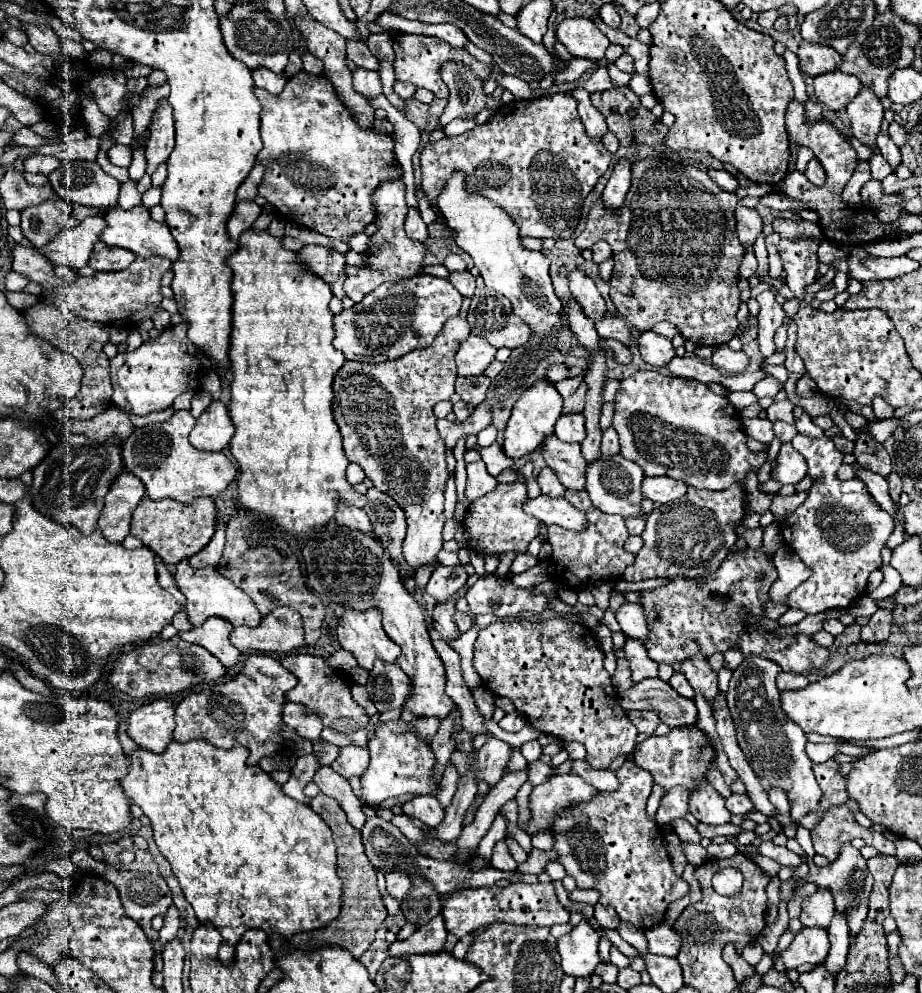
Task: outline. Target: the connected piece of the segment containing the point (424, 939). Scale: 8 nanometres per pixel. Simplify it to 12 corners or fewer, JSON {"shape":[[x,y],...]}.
{"shape":[[438,913],[408,939],[388,945],[388,955],[438,953],[446,941]]}

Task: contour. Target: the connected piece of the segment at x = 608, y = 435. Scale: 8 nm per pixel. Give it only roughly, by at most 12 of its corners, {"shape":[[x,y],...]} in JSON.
{"shape":[[610,425],[602,435],[602,455],[616,455],[618,433]]}

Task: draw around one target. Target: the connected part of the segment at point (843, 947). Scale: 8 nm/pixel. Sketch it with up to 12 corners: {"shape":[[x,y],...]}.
{"shape":[[836,913],[830,927],[828,973],[838,977],[848,959],[850,935],[844,915]]}

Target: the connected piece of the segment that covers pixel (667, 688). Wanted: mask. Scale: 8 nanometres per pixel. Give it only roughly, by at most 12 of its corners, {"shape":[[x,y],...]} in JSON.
{"shape":[[644,679],[620,695],[620,707],[656,711],[668,727],[694,725],[692,699],[670,683]]}

